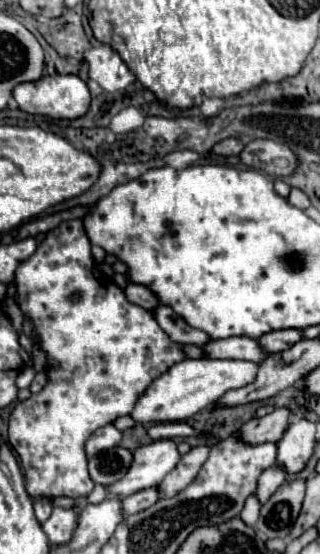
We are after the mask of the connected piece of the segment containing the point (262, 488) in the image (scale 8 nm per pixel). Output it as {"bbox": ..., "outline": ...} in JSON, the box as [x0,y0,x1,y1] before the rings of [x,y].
{"bbox":[257,465,285,503],"outline":[[[273,465],[269,469],[265,469],[265,473],[261,473],[259,477],[259,485],[257,485],[257,497],[261,503],[265,503],[285,481],[285,469],[279,465]]]}

